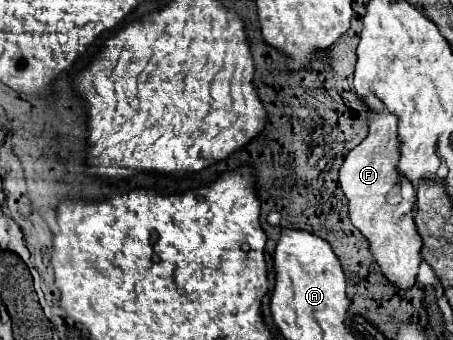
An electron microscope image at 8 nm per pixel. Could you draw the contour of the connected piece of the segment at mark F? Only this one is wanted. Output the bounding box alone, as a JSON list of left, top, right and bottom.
[339,95,421,289]

